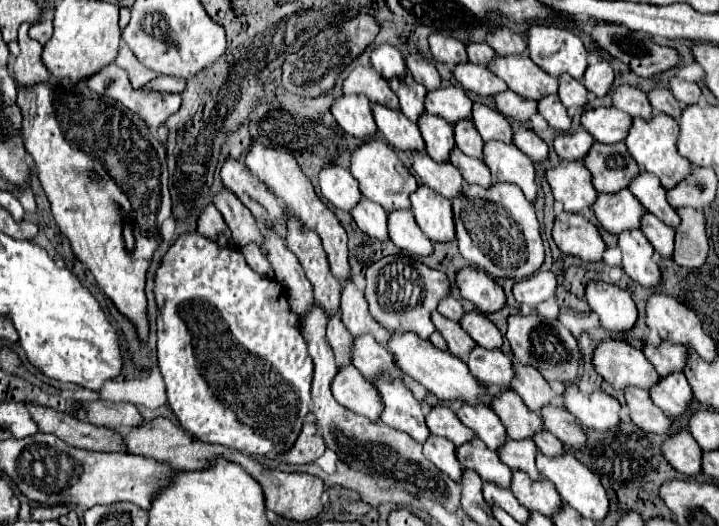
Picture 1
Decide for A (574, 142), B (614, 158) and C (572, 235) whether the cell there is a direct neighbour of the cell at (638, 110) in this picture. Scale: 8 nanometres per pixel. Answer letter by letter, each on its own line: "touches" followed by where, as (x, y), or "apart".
A: apart
B: apart
C: apart

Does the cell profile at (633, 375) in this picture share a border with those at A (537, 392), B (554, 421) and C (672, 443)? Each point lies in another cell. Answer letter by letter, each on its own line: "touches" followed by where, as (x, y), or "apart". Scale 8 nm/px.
A: apart
B: apart
C: apart

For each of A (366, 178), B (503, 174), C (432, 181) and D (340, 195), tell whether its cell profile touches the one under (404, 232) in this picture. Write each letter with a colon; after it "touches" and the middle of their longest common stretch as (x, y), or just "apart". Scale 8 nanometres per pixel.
A: touches (399, 210)
B: apart
C: apart
D: apart

